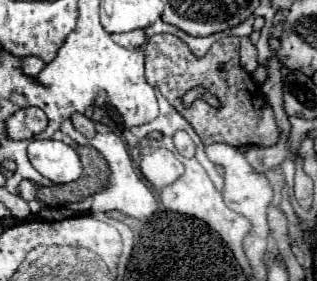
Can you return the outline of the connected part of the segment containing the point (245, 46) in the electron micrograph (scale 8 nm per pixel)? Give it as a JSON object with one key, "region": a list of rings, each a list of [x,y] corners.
{"region":[[[249,36],[241,38],[239,60],[241,60],[245,72],[247,72],[249,76],[253,76],[253,72],[255,72],[255,68],[257,68],[257,50],[255,50],[255,46],[253,46],[253,42],[251,42]]]}

